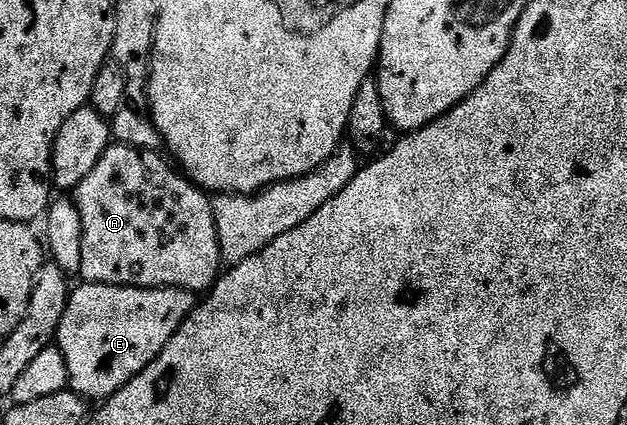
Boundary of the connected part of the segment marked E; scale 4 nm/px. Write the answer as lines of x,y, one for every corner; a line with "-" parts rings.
87,282
81,285
81,288
71,289
60,328
56,332
55,343
66,358
71,391
89,401
104,402
122,386
126,386
126,382
134,379
147,364
154,362
154,358
158,358
166,342
174,338
174,334
180,329
184,319
192,313
198,300
184,288
127,288

